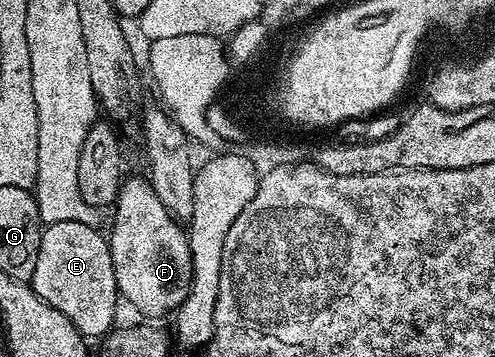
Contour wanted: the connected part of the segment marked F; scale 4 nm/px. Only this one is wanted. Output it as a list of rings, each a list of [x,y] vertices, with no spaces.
[[[125,177],[120,183],[120,191],[114,203],[112,214],[112,234],[107,235],[108,247],[110,248],[110,256],[114,264],[114,276],[116,277],[116,288],[121,299],[124,298],[137,310],[140,314],[149,314],[149,319],[156,320],[159,314],[171,315],[182,304],[182,300],[186,300],[186,292],[190,292],[190,280],[192,279],[192,257],[190,256],[190,244],[188,243],[188,235],[185,227],[181,225],[177,219],[173,218],[171,212],[166,208],[166,204],[162,204],[162,200],[158,200],[158,196],[154,192],[151,181],[147,177],[131,178]]]

